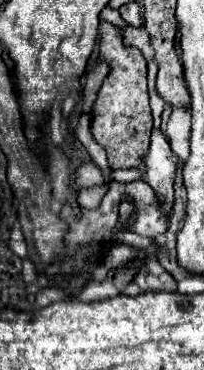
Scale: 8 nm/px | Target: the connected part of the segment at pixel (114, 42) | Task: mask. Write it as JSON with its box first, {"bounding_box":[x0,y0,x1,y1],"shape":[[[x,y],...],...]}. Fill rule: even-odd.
{"bounding_box":[91,23,153,171],"shape":[[[101,23],[99,33],[101,57],[109,59],[111,73],[101,85],[99,97],[91,111],[91,133],[95,141],[107,151],[111,169],[139,169],[145,171],[143,157],[149,149],[149,135],[153,117],[147,95],[147,61],[135,47],[125,47],[121,31],[109,23]]]}

